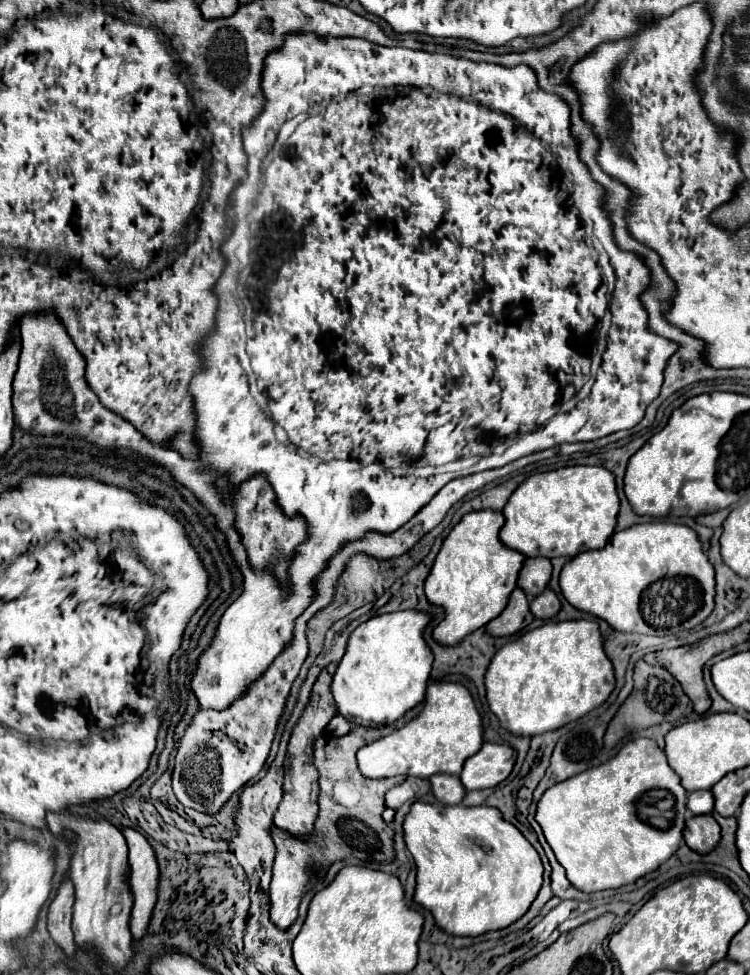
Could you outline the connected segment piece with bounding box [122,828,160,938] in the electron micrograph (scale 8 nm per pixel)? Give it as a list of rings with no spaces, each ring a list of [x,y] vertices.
[[[122,828],[122,834],[130,848],[130,886],[134,892],[130,930],[134,938],[140,938],[146,934],[146,926],[152,916],[152,908],[156,904],[156,888],[160,872],[154,850],[148,844],[148,840],[132,828]]]

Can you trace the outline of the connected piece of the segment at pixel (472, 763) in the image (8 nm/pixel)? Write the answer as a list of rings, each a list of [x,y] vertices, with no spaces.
[[[484,742],[484,746],[466,760],[460,780],[466,790],[492,788],[510,776],[514,764],[516,764],[514,748]]]

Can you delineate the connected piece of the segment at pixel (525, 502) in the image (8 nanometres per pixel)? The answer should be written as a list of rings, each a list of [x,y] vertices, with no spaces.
[[[568,466],[534,474],[514,490],[504,506],[502,514],[506,524],[500,530],[500,540],[528,558],[572,558],[580,552],[608,544],[616,528],[618,510],[620,500],[616,494],[614,474],[602,466]]]

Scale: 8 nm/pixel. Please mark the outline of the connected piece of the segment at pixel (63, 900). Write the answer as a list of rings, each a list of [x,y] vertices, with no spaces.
[[[68,876],[58,886],[56,898],[48,908],[48,932],[52,940],[62,946],[62,950],[72,956],[74,954],[74,936],[72,936],[72,906],[74,906],[74,886]]]

